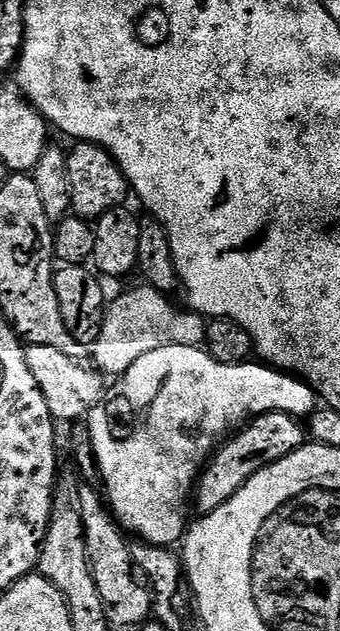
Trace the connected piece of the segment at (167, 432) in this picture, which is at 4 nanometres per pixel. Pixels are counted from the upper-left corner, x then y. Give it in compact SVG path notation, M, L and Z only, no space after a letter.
M164 346L160 350L152 350L152 354L144 354L144 358L140 358L136 362L132 362L132 366L117 381L118 384L113 385L112 395L103 399L101 404L97 404L90 411L88 417L88 431L90 433L90 444L94 448L94 460L98 463L97 475L102 476L102 480L106 483L106 496L109 511L115 520L127 533L135 532L139 541L156 544L159 546L174 546L174 543L183 539L184 533L188 528L188 519L186 520L186 503L191 503L192 493L195 491L198 477L201 476L203 468L206 467L211 456L214 455L216 449L231 434L239 431L243 426L250 423L256 416L263 416L269 412L289 412L295 418L308 418L319 407L320 400L316 395L313 387L307 384L305 380L290 375L285 370L279 370L265 362L247 362L244 364L225 364L220 362L209 351L203 350L201 347L193 348L192 346Z

